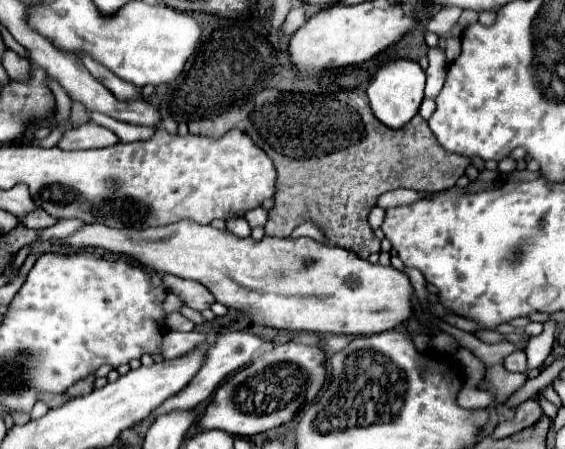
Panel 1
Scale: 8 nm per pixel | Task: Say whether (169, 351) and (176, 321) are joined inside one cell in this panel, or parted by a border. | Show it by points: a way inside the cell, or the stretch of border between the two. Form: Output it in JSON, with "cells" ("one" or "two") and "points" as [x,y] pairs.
{"cells":"two","points":[[166,329],[188,332],[191,330],[195,330],[197,328]]}

